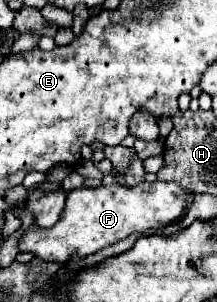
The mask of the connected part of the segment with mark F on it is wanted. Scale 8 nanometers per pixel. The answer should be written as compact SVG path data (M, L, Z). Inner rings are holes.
M139 182L131 188L127 186L99 186L99 188L79 188L67 194L67 204L61 220L53 228L29 226L19 238L17 248L21 252L33 252L37 258L47 262L67 262L73 258L89 256L129 234L147 234L175 222L185 208L191 204L191 194L175 182Z

